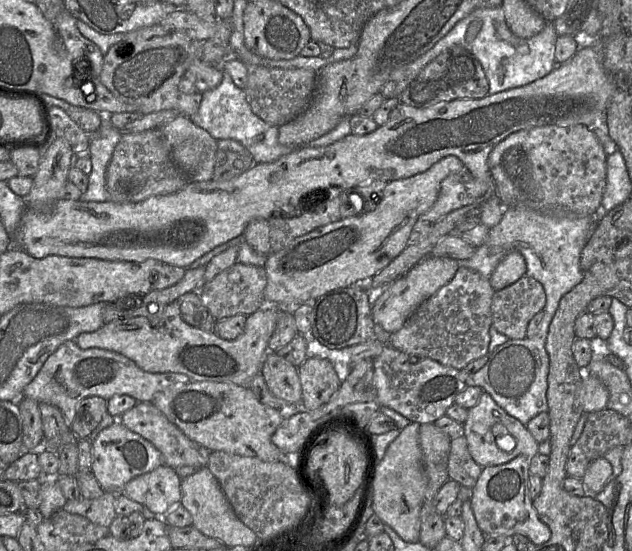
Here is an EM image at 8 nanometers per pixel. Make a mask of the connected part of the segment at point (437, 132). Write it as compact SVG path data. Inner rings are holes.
M601 36L592 40L591 42L584 42L580 46L576 54L564 64L556 64L555 68L545 77L535 80L524 86L511 88L505 91L498 92L492 95L486 95L481 99L456 99L447 102L439 102L433 106L427 108L416 108L399 102L397 107L391 112L389 120L382 126L366 135L354 135L349 134L343 139L336 141L330 145L324 147L309 148L307 146L299 146L300 148L295 149L279 158L278 160L271 163L255 163L246 172L228 180L228 181L215 181L213 179L201 182L189 182L189 184L182 190L167 194L151 196L145 200L138 202L129 203L116 203L112 201L106 202L85 202L85 201L74 201L59 199L53 203L49 208L43 209L26 209L23 214L17 233L16 233L16 245L25 250L29 255L34 258L44 258L49 255L59 255L74 258L97 258L109 261L132 261L142 262L146 259L153 258L163 264L175 265L187 269L195 260L202 257L215 247L228 242L231 239L243 234L248 223L254 219L266 219L268 220L275 214L283 214L289 212L296 212L296 214L302 214L303 204L309 197L316 197L317 194L331 195L331 193L342 190L351 190L357 186L374 181L381 180L385 182L391 182L394 180L405 179L416 174L422 173L428 170L439 160L449 155L456 156L459 158L465 168L471 173L474 178L482 180L491 180L492 176L488 165L488 157L492 149L502 140L504 140L510 134L529 129L533 127L545 126L545 125L575 125L581 124L587 128L592 128L594 124L602 122L602 118L606 118L607 123L607 107L614 91L614 82L612 77L606 71L604 67L604 41Z

